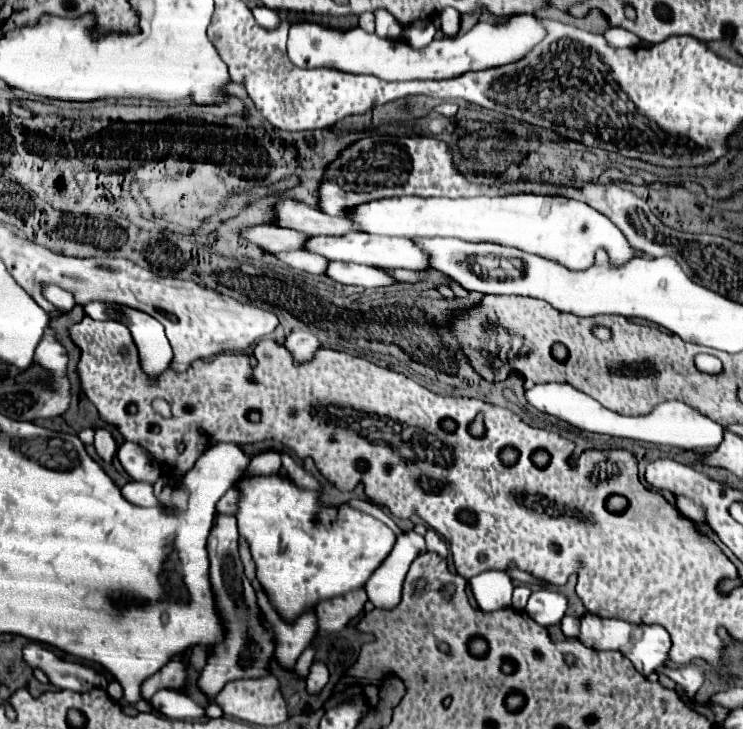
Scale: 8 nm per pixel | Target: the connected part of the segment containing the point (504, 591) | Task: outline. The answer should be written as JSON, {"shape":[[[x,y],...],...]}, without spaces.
{"shape":[[[486,570],[478,576],[472,576],[468,580],[474,598],[478,602],[478,608],[484,612],[508,608],[512,604],[512,580],[506,572],[500,570]]]}

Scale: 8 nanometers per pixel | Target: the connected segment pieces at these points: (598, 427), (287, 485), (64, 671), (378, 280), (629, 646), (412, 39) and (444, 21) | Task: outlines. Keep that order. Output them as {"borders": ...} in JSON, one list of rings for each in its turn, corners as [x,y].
{"borders":[[[[560,382],[538,384],[526,392],[526,398],[540,412],[546,412],[560,420],[566,420],[580,430],[608,434],[608,436],[616,436],[616,438],[666,444],[666,446],[676,446],[676,448],[684,448],[684,450],[712,450],[722,442],[722,434],[724,434],[724,428],[718,422],[706,418],[692,406],[678,402],[678,400],[662,402],[646,416],[622,416],[608,408],[602,408],[600,402],[596,402],[594,398],[590,398],[588,394],[576,390],[574,386],[570,386],[566,382],[564,384],[560,384]]],[[[278,472],[270,476],[242,476],[234,486],[238,488],[238,532],[250,544],[250,552],[256,562],[256,578],[278,614],[288,622],[322,600],[364,588],[370,574],[382,564],[394,546],[394,532],[374,516],[348,504],[324,506],[320,492],[300,488],[288,476]]],[[[28,642],[24,646],[24,662],[32,668],[40,668],[50,684],[60,690],[74,690],[74,692],[88,692],[92,688],[106,690],[108,680],[104,674],[98,674],[90,666],[82,666],[70,660],[62,660],[48,648],[36,642]]],[[[332,262],[326,274],[336,282],[362,286],[362,288],[384,288],[398,284],[398,280],[388,272],[384,272],[382,268],[354,264],[354,262]]],[[[586,613],[580,620],[578,640],[592,650],[618,650],[618,652],[622,652],[642,676],[648,676],[658,666],[662,666],[668,660],[668,650],[670,650],[670,636],[662,626],[638,626],[638,624],[630,624],[624,620],[600,618],[590,613]]],[[[414,22],[410,26],[406,26],[406,42],[414,48],[424,48],[432,42],[436,34],[436,28],[432,22]]],[[[444,8],[440,12],[440,32],[444,36],[456,36],[460,30],[460,12],[454,8]]]]}

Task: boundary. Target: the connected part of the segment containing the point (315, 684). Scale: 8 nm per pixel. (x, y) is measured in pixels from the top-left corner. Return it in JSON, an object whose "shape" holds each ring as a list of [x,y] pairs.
{"shape":[[[314,662],[310,668],[310,674],[306,678],[306,692],[320,694],[320,690],[326,686],[326,682],[328,682],[328,670],[326,670],[324,662]]]}

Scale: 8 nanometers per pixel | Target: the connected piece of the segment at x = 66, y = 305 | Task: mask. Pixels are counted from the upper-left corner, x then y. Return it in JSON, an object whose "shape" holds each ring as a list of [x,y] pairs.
{"shape":[[[53,284],[42,285],[44,297],[54,306],[58,308],[64,308],[64,310],[72,310],[76,306],[76,300],[74,300],[74,294],[66,288],[62,289],[59,286]]]}

